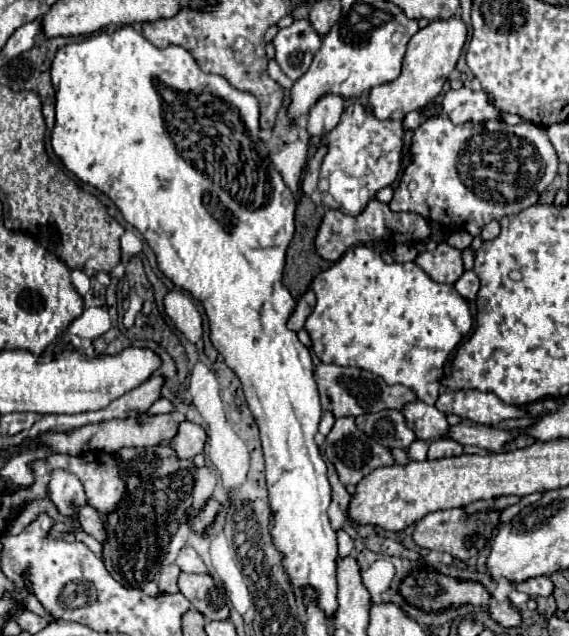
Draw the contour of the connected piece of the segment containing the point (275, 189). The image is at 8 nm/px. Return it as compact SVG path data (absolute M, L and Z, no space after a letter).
M125 26L117 28L115 32L101 32L93 38L87 38L83 42L73 42L63 46L51 66L51 80L57 92L55 102L55 114L57 122L51 132L51 146L53 152L61 158L65 168L73 172L81 182L95 186L97 190L105 192L115 206L121 210L123 218L135 226L151 250L157 256L159 270L179 288L191 292L195 300L199 300L209 316L209 328L211 328L211 342L213 346L223 354L227 366L239 376L245 392L245 400L249 404L251 414L257 420L261 442L263 442L263 456L265 456L265 474L267 474L267 490L269 490L269 502L271 502L271 538L281 554L283 570L287 572L287 580L291 588L305 590L307 586L315 592L315 604L323 610L327 618L335 616L337 612L337 536L335 530L329 524L327 508L331 504L331 486L327 480L327 466L319 454L319 448L315 444L315 434L321 420L321 400L319 390L313 378L313 360L309 350L299 342L297 334L287 330L287 318L295 308L295 300L289 294L289 290L283 286L281 276L285 268L285 252L293 238L293 212L295 212L295 196L281 178L281 174L275 170L275 166L269 160L269 150L259 138L259 102L253 94L241 92L235 86L231 86L223 76L207 74L203 72L193 56L181 48L181 46L169 46L169 48L157 48L153 46L139 28Z

